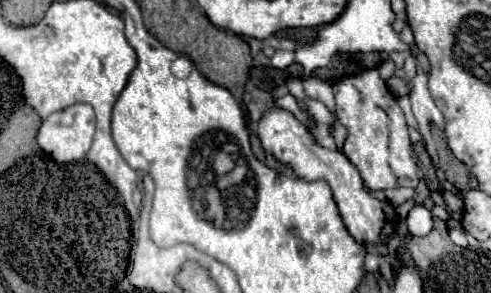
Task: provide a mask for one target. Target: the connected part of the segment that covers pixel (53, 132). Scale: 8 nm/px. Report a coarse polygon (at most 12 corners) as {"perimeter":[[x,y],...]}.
{"perimeter":[[86,103],[52,113],[38,145],[58,163],[84,159],[94,135]]}

